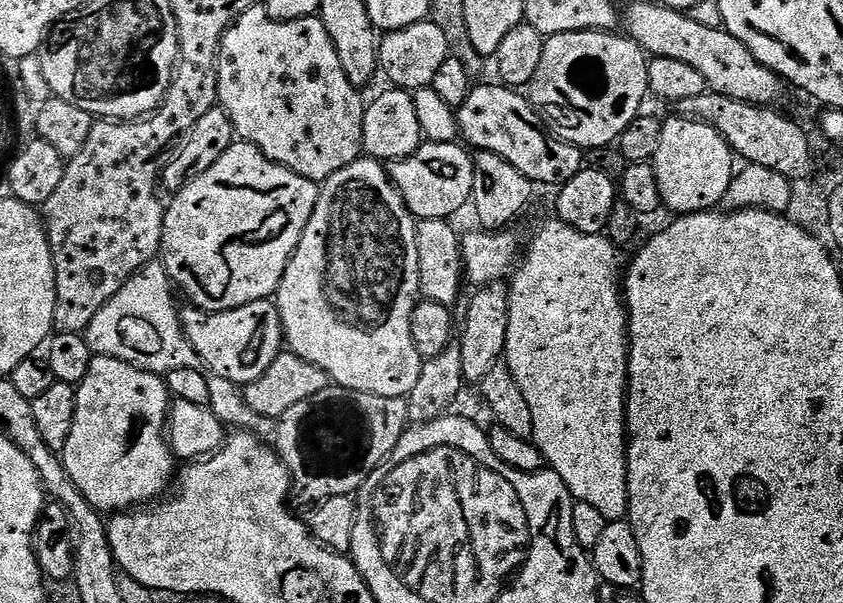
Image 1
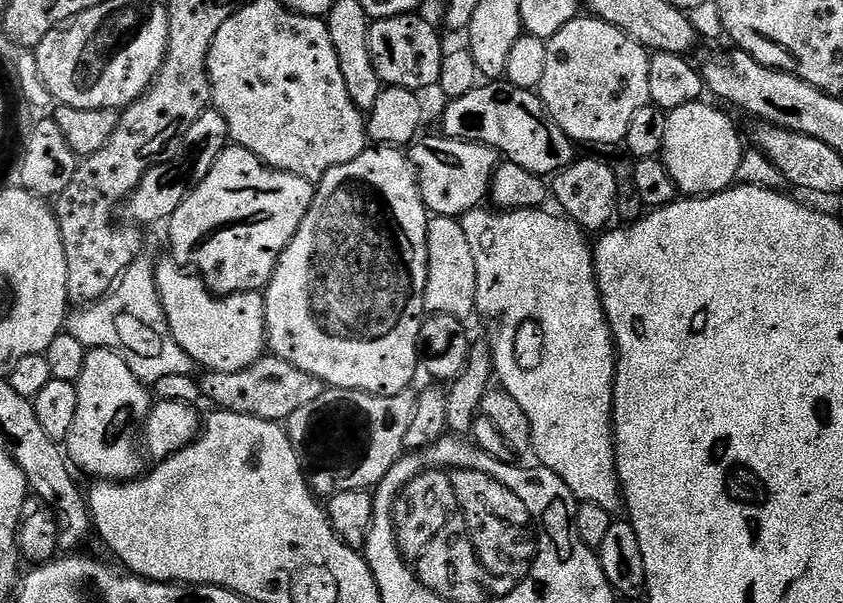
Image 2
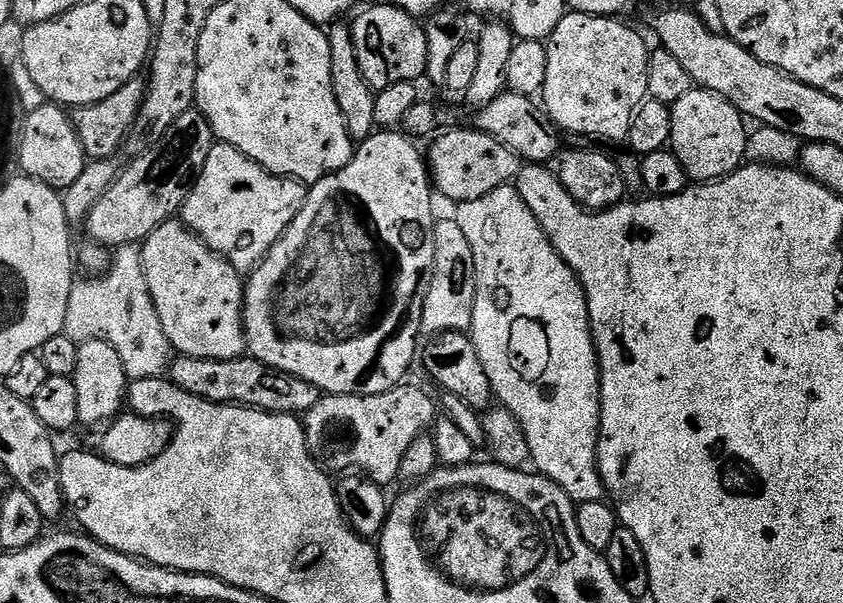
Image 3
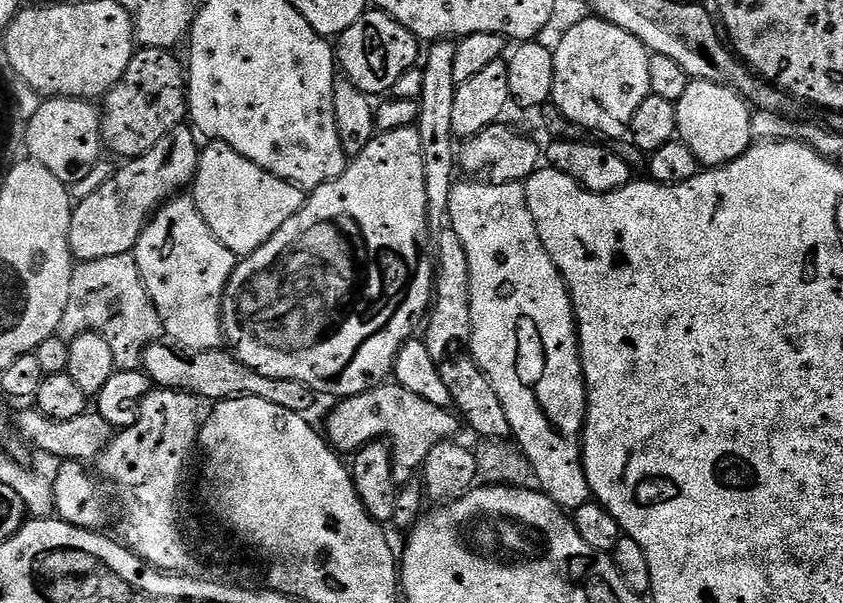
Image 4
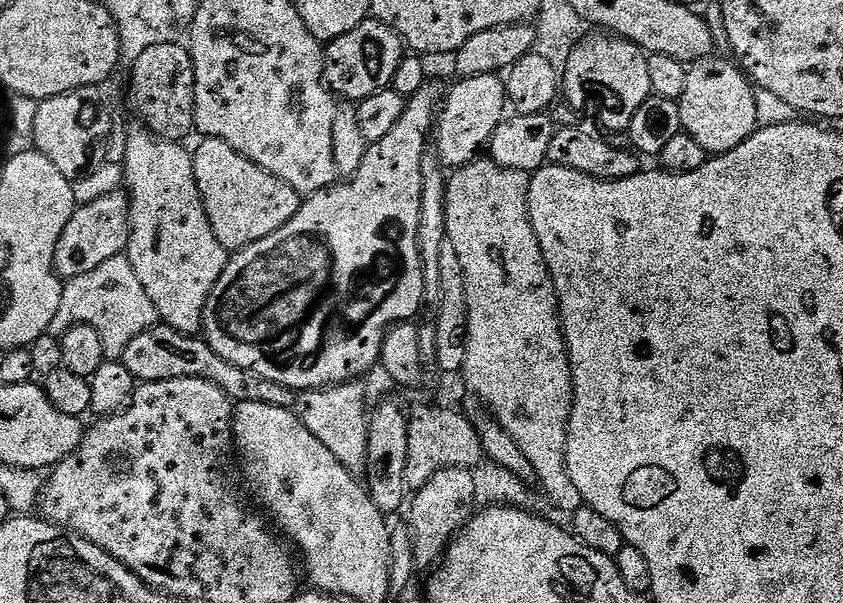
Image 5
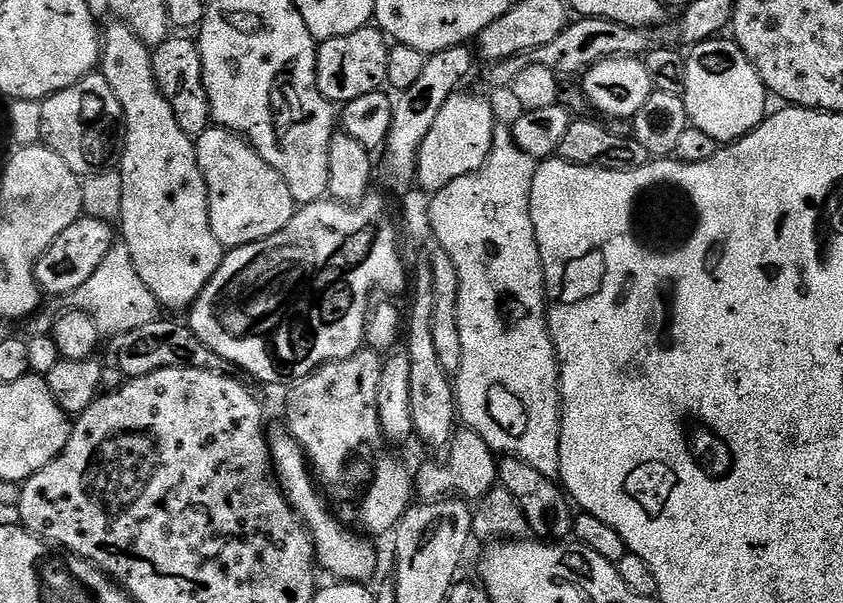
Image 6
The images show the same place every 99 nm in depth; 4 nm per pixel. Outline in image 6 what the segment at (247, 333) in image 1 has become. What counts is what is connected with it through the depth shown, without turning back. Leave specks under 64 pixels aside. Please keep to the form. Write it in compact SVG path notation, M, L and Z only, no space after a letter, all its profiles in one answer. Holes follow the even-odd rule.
M113 23L102 32L98 72L106 78L106 82L110 82L110 90L114 90L114 98L118 98L118 106L122 106L124 115L124 147L118 157L118 171L122 178L118 232L124 235L121 236L122 242L130 250L130 258L134 258L138 278L146 282L157 305L161 309L188 310L224 261L226 249L220 245L218 238L214 238L214 230L210 226L208 191L198 166L193 137L178 126L178 118L154 78L150 48L127 24Z

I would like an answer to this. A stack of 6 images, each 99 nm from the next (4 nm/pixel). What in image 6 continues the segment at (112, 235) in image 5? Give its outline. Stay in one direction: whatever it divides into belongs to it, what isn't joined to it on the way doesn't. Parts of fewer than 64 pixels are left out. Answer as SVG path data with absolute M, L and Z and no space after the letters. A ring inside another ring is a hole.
M81 215L74 226L66 226L58 238L54 238L51 246L44 251L42 258L36 263L36 284L40 287L41 293L48 296L71 297L72 293L82 286L82 282L90 279L90 274L98 270L102 258L106 256L114 243L114 228L104 220L96 216Z

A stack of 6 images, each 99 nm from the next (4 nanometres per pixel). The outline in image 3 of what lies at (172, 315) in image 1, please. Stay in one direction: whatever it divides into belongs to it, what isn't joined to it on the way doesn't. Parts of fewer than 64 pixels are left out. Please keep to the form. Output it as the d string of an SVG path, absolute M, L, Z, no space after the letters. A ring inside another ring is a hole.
M127 244L125 248L115 249L114 259L107 272L95 278L84 278L88 280L77 279L70 290L70 306L66 306L63 330L63 335L70 337L75 344L85 344L87 340L105 340L107 344L114 346L114 350L118 350L118 358L122 358L122 366L129 381L164 376L169 371L170 357L174 352L162 330L162 322L158 322L158 310L154 310L150 286L146 286L144 263L140 254L141 249L137 245Z

